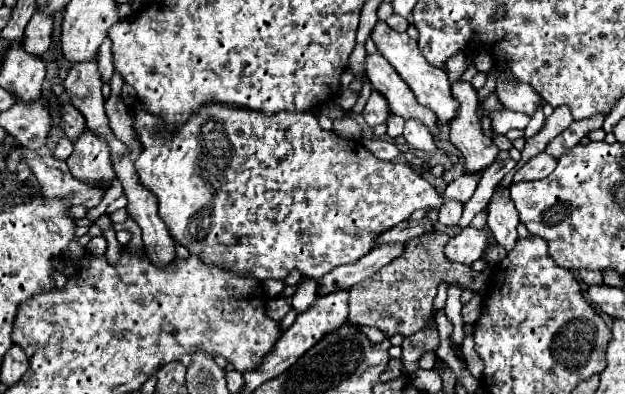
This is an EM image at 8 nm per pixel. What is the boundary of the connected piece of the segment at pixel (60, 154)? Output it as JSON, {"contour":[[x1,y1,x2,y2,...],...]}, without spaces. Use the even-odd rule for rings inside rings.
{"contour":[[63,137,63,139,57,143,53,155,55,155,57,159,63,159,63,161,65,161,65,159,71,155,71,149,73,149,73,143,71,143,67,137]]}

